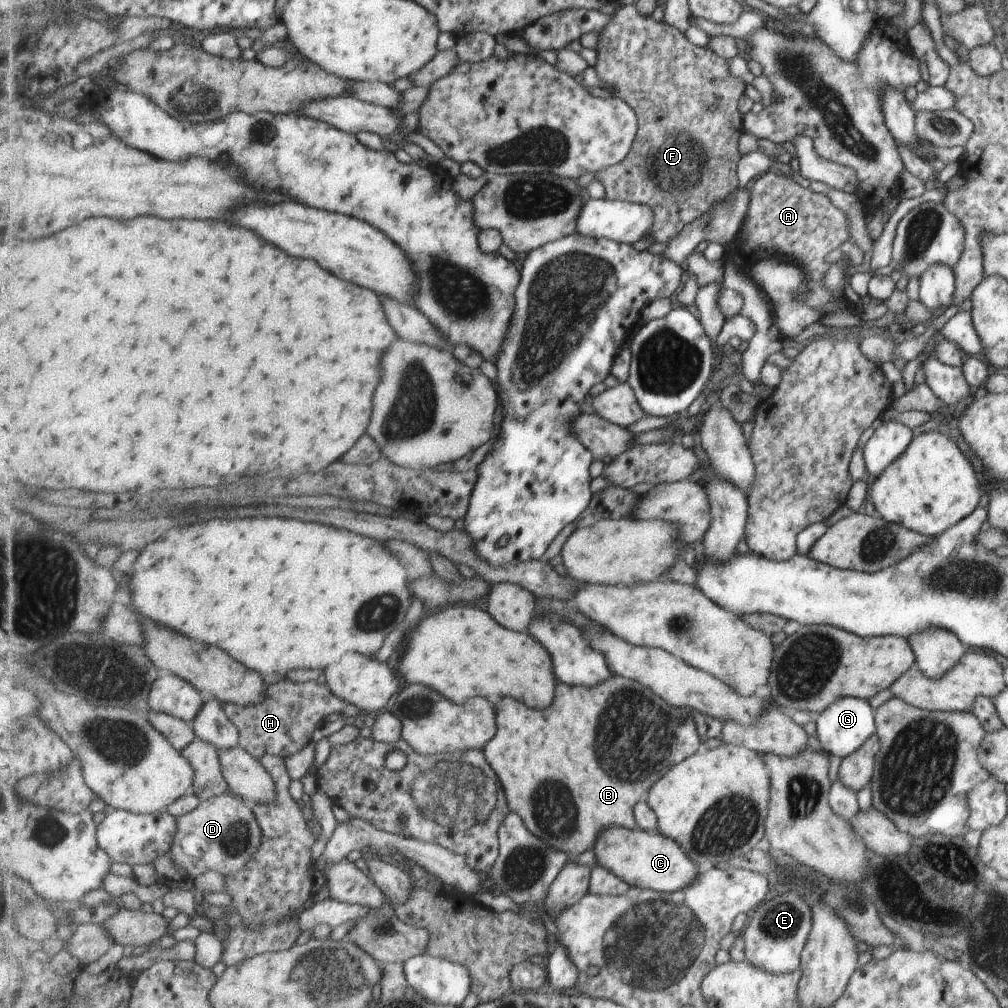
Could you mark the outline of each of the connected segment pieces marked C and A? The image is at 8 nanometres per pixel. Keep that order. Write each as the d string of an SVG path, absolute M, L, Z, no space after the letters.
M607 827L598 836L593 849L599 864L631 887L670 893L695 881L699 872L699 868L688 859L680 845L658 830Z
M774 167L760 174L750 183L750 203L744 216L742 235L740 239L734 238L729 242L731 246L726 250L728 258L722 258L721 262L727 270L732 265L735 270L741 272L743 261L745 270L749 270L751 264L771 258L775 252L783 252L787 256L787 264L797 267L806 277L808 289L806 295L802 296L804 303L823 315L831 314L837 310L846 309L849 301L846 297L841 297L838 303L830 303L832 294L824 285L824 277L831 264L823 260L825 260L828 252L834 248L839 248L838 246L847 239L849 239L849 232L847 231L847 218L843 211L835 207L825 194L813 192L809 187L803 188L797 182L793 182L792 179L782 176Z

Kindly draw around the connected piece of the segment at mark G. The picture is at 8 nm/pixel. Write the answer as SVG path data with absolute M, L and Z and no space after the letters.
M841 697L835 702L829 703L819 713L815 721L815 738L819 742L823 752L830 755L844 756L851 755L861 745L865 744L876 732L876 722L873 722L873 712L865 699L857 697Z

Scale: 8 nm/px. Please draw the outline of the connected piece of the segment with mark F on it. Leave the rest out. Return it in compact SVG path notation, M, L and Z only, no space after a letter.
M635 4L624 5L615 11L612 16L612 21L600 32L597 33L600 36L600 43L596 50L597 61L594 66L601 81L608 83L614 87L616 94L619 98L629 103L639 116L639 128L636 142L633 143L632 151L629 153L629 157L625 160L624 164L613 165L608 169L604 169L603 172L597 173L595 178L598 178L602 182L606 189L604 198L612 201L635 201L636 203L645 203L649 206L655 206L655 200L659 204L663 204L663 200L667 200L669 204L669 224L663 224L661 230L665 230L667 226L667 232L661 236L661 240L671 240L685 227L688 223L691 223L693 218L697 218L702 214L697 212L705 212L707 208L701 208L701 206L711 206L711 202L723 201L723 198L735 190L737 186L736 166L738 165L739 152L737 152L737 140L741 136L741 116L737 112L737 98L740 98L741 92L744 91L745 84L738 78L731 78L727 74L727 62L723 60L723 57L717 56L716 53L712 53L710 50L705 50L705 47L696 47L689 44L679 29L676 29L669 23L661 22L655 19L653 16L643 16L637 12Z

